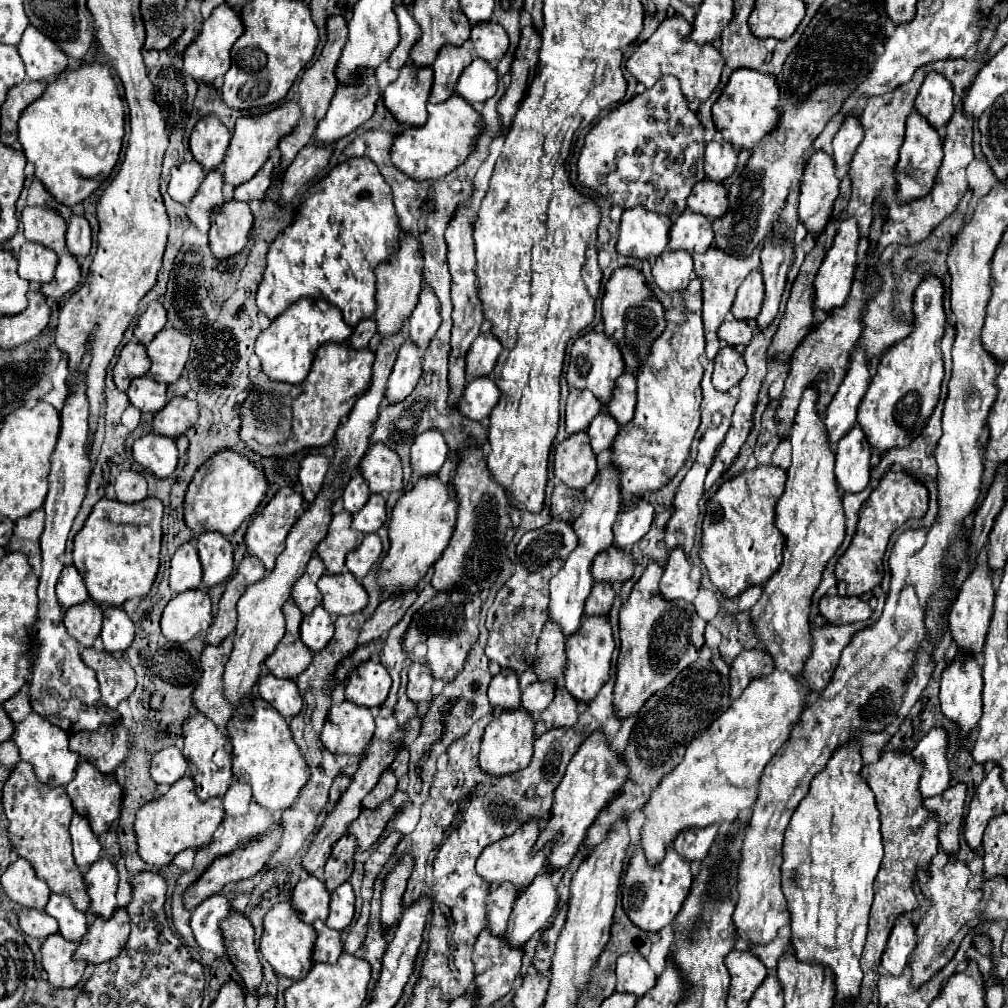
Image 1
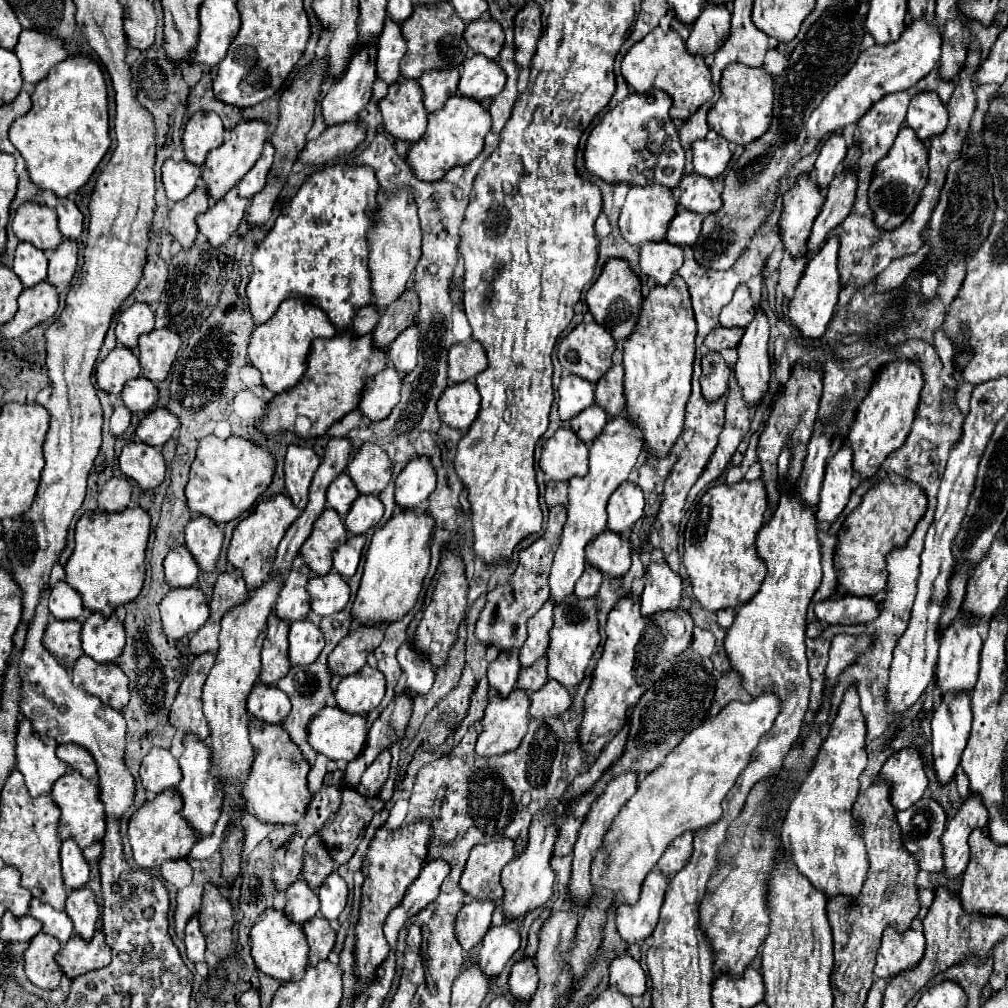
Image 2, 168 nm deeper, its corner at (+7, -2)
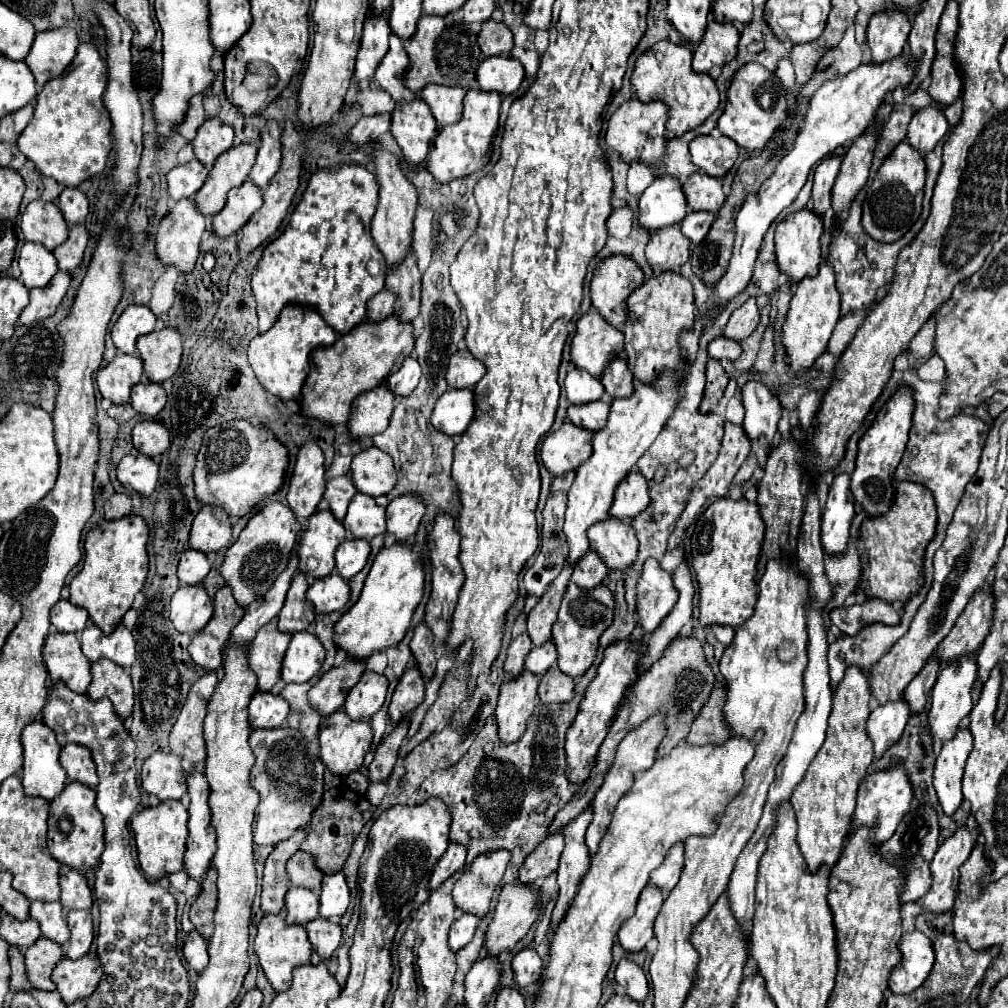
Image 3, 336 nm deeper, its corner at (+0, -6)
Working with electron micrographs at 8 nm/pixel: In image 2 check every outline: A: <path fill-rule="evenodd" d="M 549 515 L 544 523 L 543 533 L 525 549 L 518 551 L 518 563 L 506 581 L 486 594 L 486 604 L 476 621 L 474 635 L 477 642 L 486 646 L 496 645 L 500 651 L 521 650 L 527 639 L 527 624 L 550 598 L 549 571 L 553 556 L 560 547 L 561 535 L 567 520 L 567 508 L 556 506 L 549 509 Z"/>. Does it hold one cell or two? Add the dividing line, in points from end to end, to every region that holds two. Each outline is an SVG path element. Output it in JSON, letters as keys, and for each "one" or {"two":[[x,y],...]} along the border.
{"A":"one"}

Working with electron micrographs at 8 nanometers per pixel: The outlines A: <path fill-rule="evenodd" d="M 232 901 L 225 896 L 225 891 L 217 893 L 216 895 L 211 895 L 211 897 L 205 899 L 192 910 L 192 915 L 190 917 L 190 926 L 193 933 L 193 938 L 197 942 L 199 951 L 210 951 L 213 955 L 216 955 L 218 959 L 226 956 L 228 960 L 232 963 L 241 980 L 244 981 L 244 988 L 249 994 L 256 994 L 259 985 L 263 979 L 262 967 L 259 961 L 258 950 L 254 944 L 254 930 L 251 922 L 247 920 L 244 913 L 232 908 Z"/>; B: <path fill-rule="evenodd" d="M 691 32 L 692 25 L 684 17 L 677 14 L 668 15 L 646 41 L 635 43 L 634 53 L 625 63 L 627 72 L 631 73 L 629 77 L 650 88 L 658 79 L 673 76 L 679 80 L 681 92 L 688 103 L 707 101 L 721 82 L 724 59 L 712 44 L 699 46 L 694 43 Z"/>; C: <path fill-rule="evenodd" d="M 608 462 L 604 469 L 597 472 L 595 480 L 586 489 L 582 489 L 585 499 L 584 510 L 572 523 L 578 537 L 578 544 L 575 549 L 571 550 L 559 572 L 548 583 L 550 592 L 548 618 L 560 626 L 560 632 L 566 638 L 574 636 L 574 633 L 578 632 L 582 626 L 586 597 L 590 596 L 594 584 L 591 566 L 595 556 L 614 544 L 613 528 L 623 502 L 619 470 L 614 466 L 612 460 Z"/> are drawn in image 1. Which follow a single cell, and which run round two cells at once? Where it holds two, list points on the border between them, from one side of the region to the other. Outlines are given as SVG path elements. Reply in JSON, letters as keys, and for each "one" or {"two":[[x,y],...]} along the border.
{"A":{"two":[[231,907],[229,909],[229,916],[218,925],[221,930],[222,943],[226,955]]},"B":"one","C":"one"}

